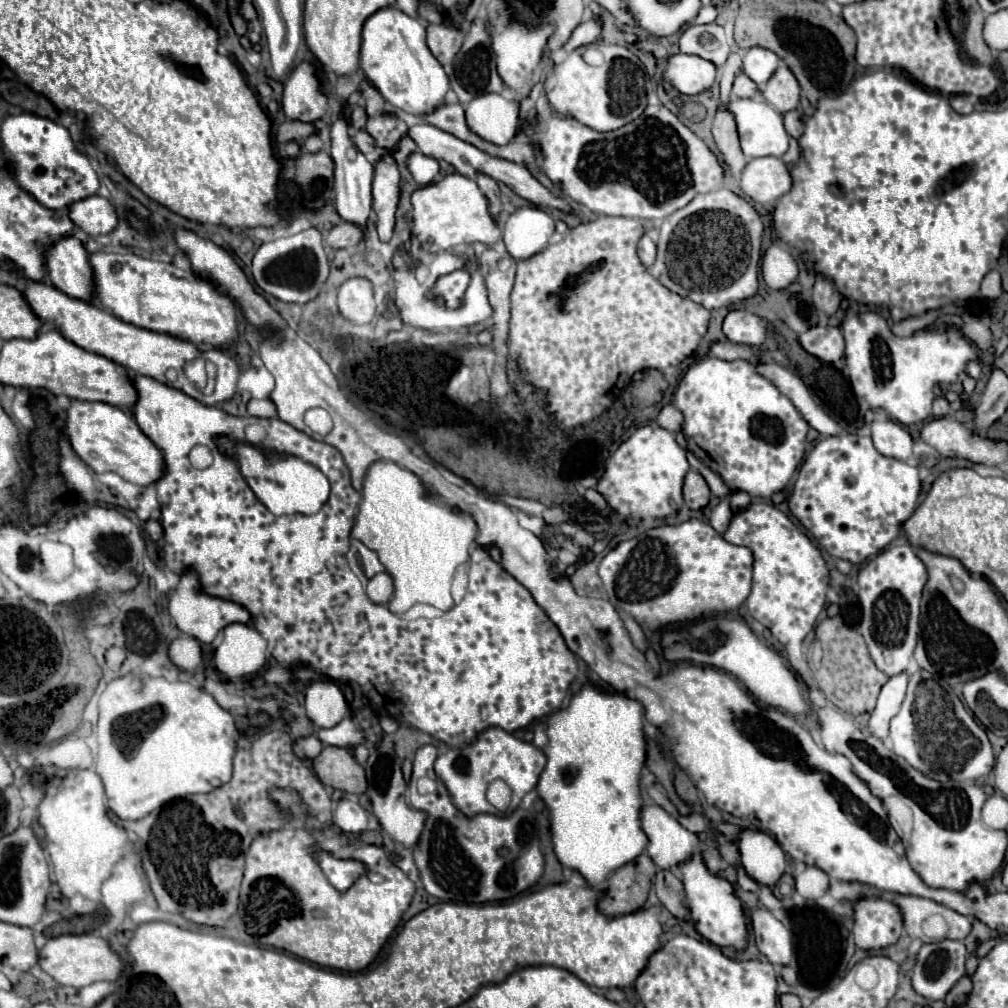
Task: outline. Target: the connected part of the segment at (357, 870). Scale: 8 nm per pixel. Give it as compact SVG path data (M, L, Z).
M315 850L313 858L319 862L323 874L331 882L337 892L345 892L353 886L353 882L365 874L365 864L353 858L337 858L331 852Z

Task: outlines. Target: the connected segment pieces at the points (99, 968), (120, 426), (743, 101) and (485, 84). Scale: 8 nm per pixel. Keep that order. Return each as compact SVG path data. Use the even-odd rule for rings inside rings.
M65 934L47 940L43 950L39 952L39 966L51 974L59 984L83 988L93 982L113 982L123 974L125 962L121 956L109 946L107 940L95 936L95 934Z
M73 400L67 410L67 432L79 458L97 474L115 472L137 486L155 484L165 474L163 452L139 430L135 418L121 408L103 402Z
M734 80L733 100L729 102L729 108L731 108L731 112L735 114L735 120L737 120L741 150L749 158L757 158L757 156L777 156L777 158L781 158L789 148L789 136L783 128L783 116L764 100L762 94L755 98L755 89L751 92L753 92L753 96L751 94L749 96L737 96Z
M485 18L473 20L459 54L453 58L453 74L471 96L505 90L505 82L497 76L497 60L493 56Z

